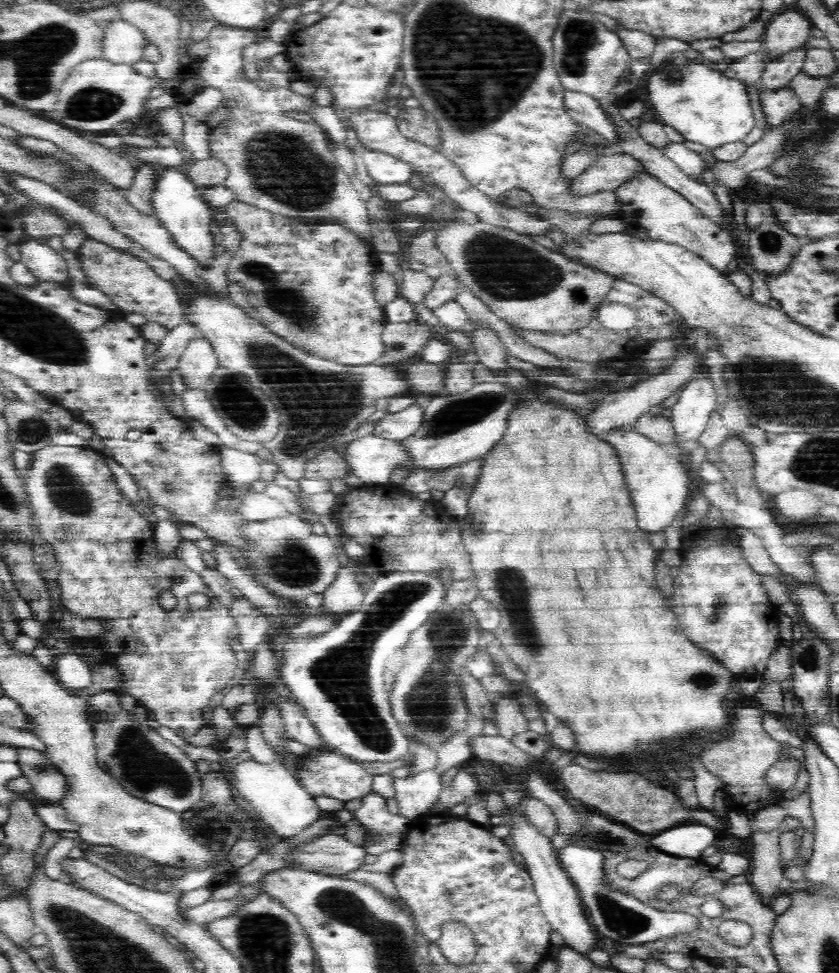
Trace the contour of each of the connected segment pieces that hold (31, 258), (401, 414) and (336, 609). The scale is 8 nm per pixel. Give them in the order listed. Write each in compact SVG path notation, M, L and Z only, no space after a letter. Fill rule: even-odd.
M27 237L20 242L19 249L24 264L35 280L66 283L69 278L66 258L56 248Z
M410 404L398 412L384 414L382 418L374 421L372 434L385 439L398 440L409 435L422 420L422 408L416 404Z
M347 563L338 578L321 595L319 611L337 619L358 612L365 601L365 590L356 581L355 569L348 567Z

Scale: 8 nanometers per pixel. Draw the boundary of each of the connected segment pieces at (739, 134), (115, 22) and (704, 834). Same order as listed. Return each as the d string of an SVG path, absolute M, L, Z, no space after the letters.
M694 54L684 57L686 64L676 66L670 57L664 58L659 66L651 69L646 92L648 102L662 119L680 132L692 146L716 145L743 140L756 126L756 118L747 97L746 85L712 68L702 58L694 59Z
M124 18L112 19L105 28L102 56L114 62L135 63L143 60L144 50L149 43L139 26Z
M700 822L700 824L688 824L688 826L666 830L650 842L654 847L669 854L701 858L706 847L719 841L716 831L708 824Z

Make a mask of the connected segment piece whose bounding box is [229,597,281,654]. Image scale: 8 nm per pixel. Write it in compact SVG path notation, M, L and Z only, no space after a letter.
M243 597L237 598L234 608L229 612L238 626L238 639L247 654L253 654L255 646L265 637L268 631L272 632L275 629L281 633L281 629L275 627L266 615L258 612Z

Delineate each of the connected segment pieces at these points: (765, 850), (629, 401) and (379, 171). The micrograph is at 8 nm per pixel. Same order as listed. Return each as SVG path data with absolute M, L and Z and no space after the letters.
M784 816L784 820L773 829L756 830L752 834L748 877L766 901L781 893L778 886L784 876L780 861L780 834L788 830L794 832L801 826L802 822L798 818Z
M683 351L674 360L672 366L660 375L654 375L649 379L643 380L642 383L629 389L622 389L621 391L614 391L610 394L603 395L600 409L589 416L588 423L592 427L594 433L600 434L602 431L608 431L612 425L619 425L622 423L628 423L634 425L635 421L642 412L648 412L648 410L658 409L658 406L671 395L678 386L684 384L684 382L695 380L699 375L694 371L694 368L698 369L702 364L696 362L697 356L693 354L687 354Z
M366 151L363 164L369 177L380 184L404 184L414 176L407 162L381 151Z

